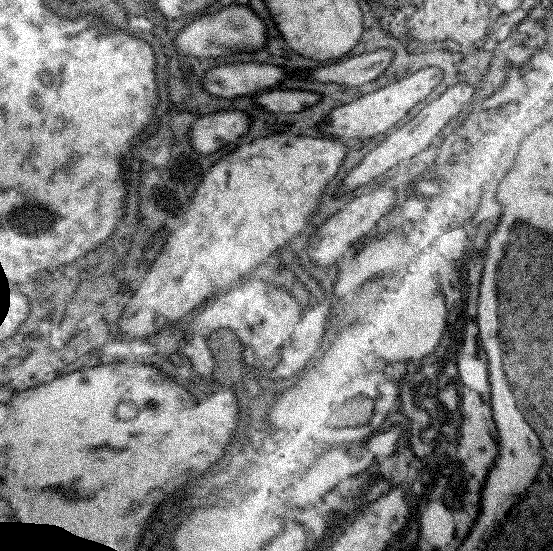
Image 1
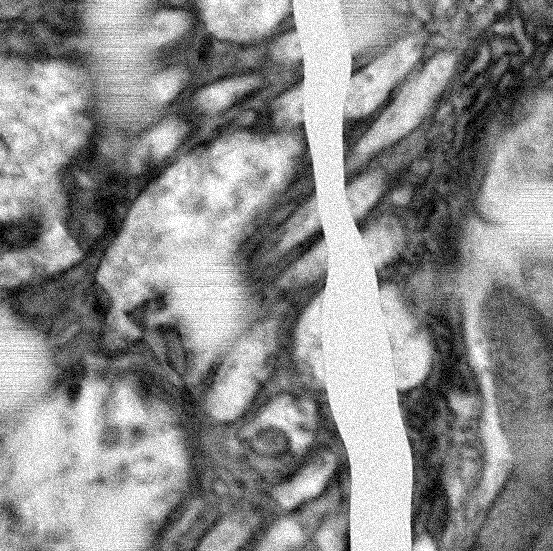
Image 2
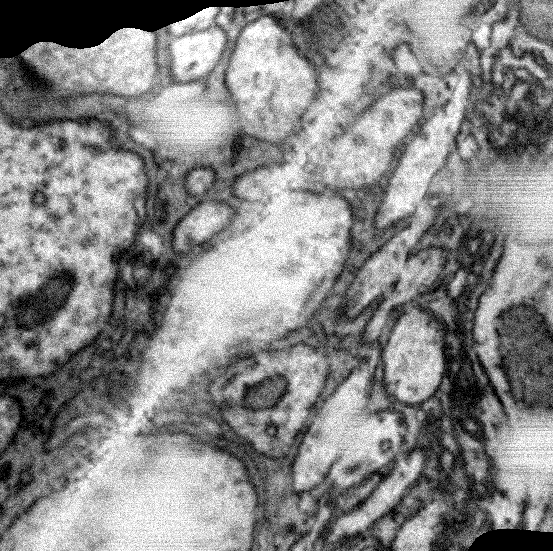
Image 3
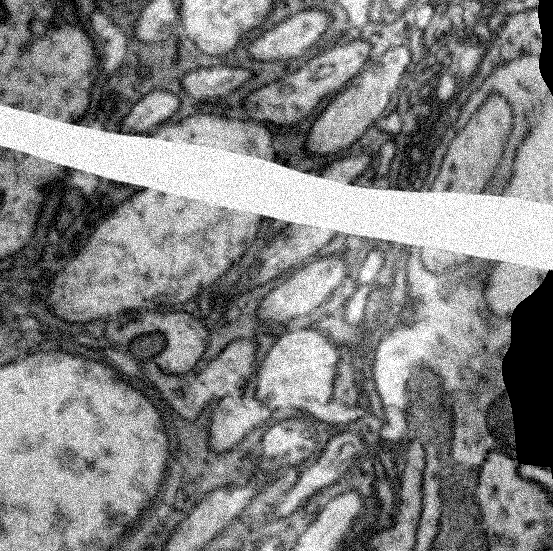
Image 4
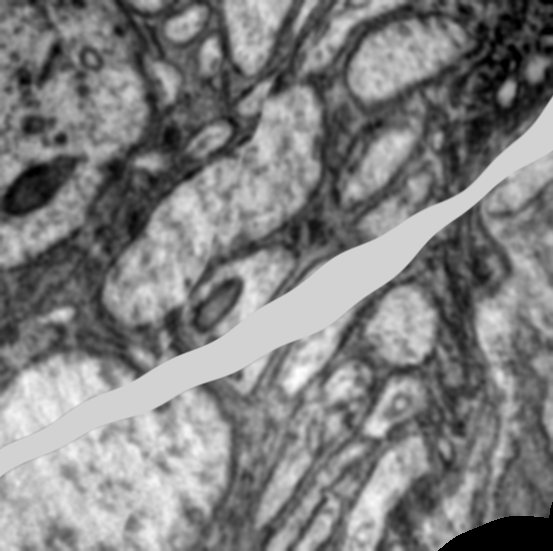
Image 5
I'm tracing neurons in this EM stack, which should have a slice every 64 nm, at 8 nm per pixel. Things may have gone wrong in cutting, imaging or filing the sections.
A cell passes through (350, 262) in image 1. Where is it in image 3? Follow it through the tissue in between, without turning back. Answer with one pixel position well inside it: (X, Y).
(418, 274)

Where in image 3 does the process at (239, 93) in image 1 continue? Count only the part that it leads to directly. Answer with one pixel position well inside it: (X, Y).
(200, 179)

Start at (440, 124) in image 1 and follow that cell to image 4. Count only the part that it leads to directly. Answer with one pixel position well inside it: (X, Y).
(349, 116)

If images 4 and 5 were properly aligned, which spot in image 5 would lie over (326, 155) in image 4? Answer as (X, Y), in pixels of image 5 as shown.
(366, 114)

